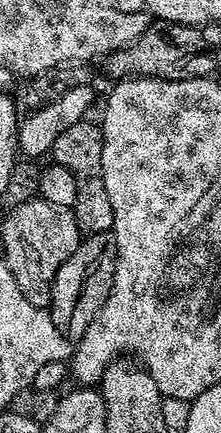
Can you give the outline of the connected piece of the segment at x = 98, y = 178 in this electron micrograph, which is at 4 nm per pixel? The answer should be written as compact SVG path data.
M83 120L60 132L52 149L53 161L60 164L60 168L68 168L76 180L76 200L72 207L74 219L79 232L87 234L109 234L114 229L112 216L112 200L108 200L108 188L104 188L104 144L102 143L102 128L97 121Z

